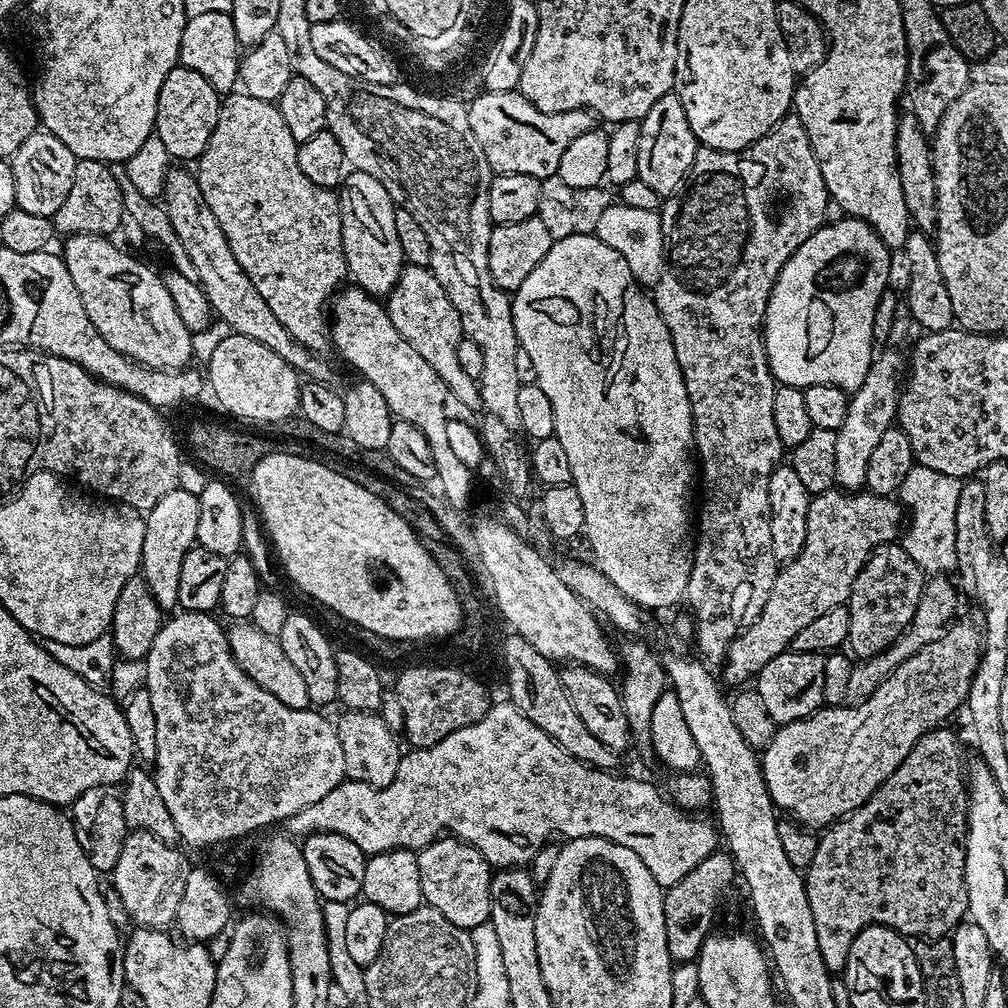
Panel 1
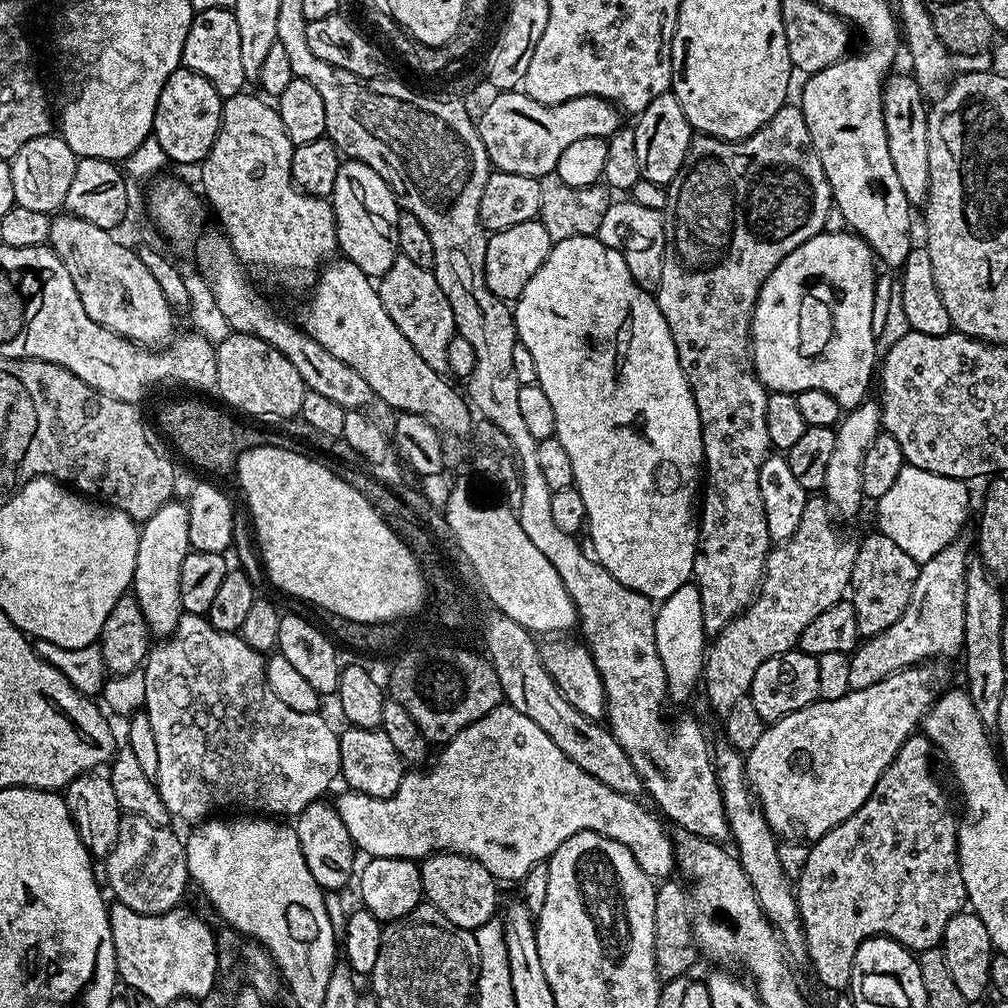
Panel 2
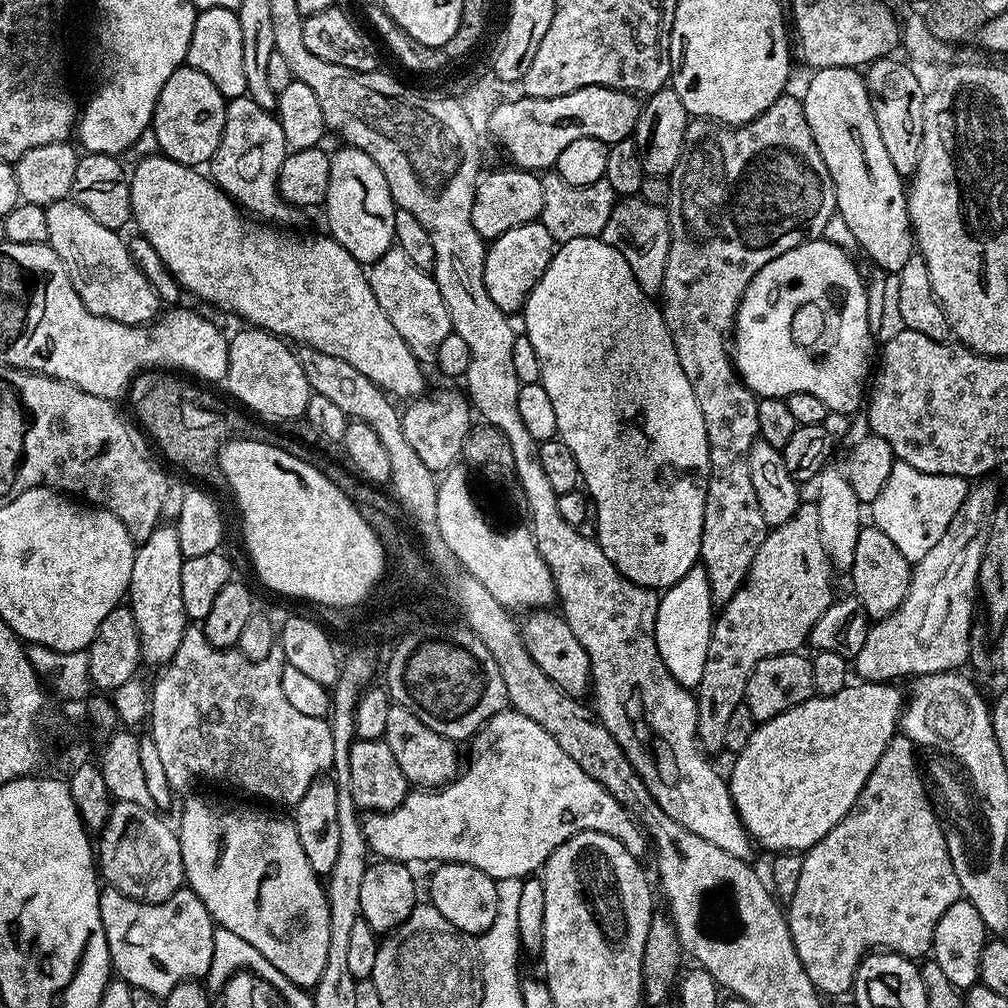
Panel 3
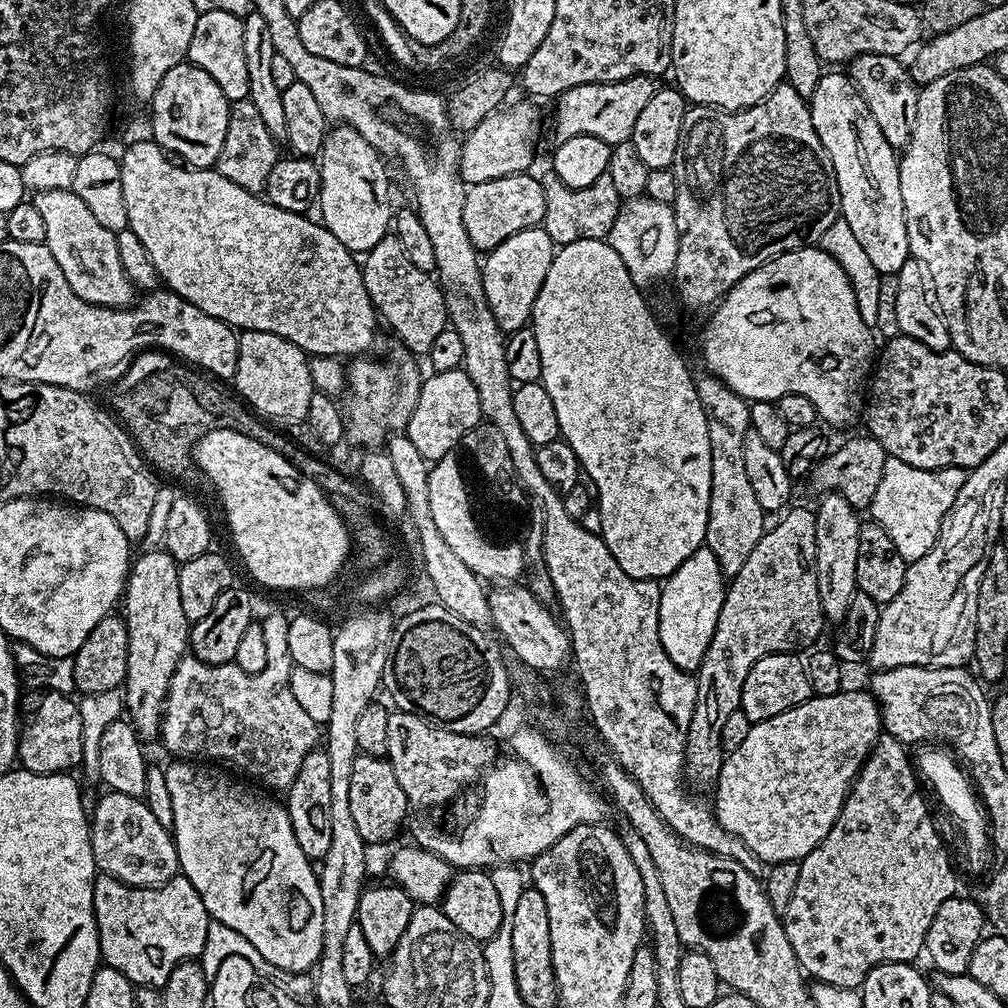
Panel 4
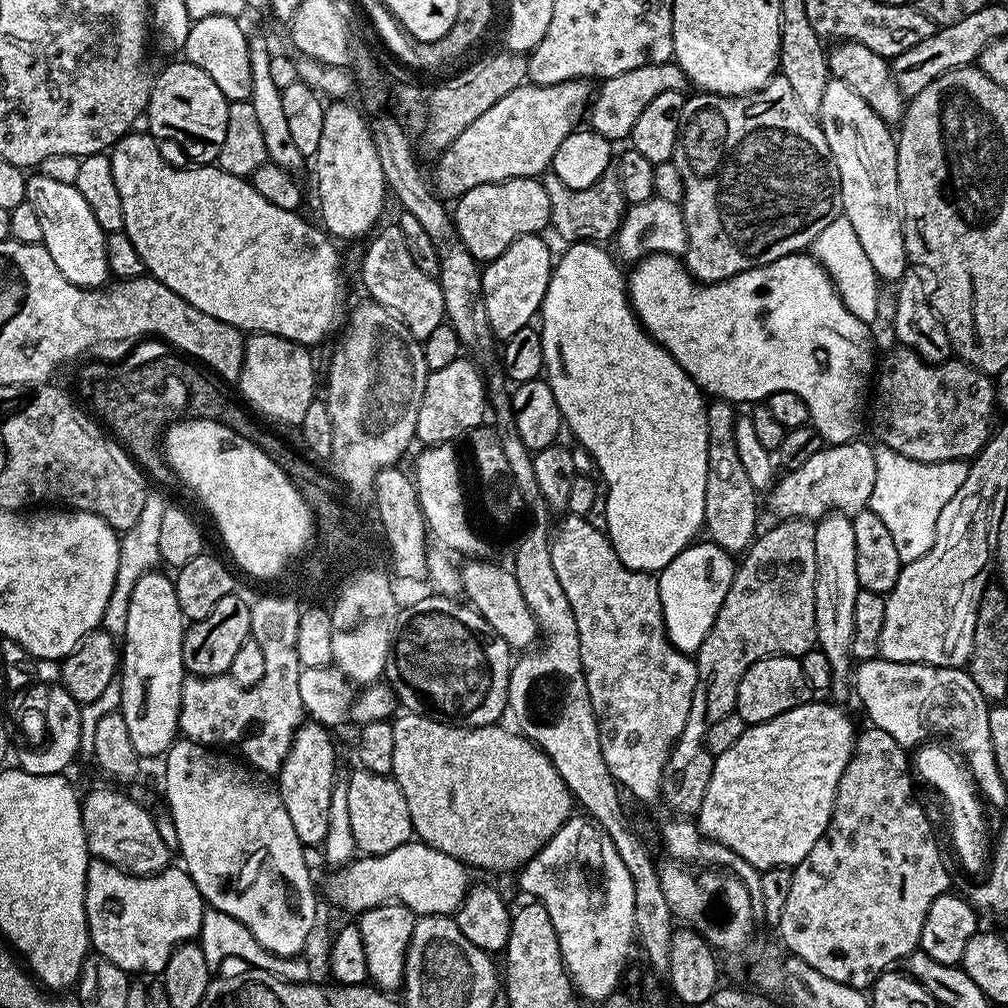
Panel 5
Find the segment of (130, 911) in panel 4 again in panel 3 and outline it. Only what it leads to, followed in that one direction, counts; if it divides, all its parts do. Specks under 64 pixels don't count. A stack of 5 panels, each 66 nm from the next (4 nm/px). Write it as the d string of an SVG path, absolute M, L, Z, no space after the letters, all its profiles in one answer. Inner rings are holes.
M104 886L100 889L98 910L102 914L102 930L106 930L106 946L110 950L112 971L131 987L141 988L163 998L184 980L200 980L210 970L217 925L206 910L202 898L198 898L198 894L194 894L191 888L181 886L161 904L143 904L140 900L122 894L116 888Z

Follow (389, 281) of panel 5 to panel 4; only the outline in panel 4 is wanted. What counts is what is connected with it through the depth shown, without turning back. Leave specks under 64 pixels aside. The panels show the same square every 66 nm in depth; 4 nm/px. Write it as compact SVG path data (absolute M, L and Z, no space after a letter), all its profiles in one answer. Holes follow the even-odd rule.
M389 234L378 242L363 257L362 271L364 285L370 302L377 313L396 331L396 336L405 344L412 354L427 354L430 346L434 346L434 338L449 327L448 311L444 301L444 289L440 287L437 277L431 272L418 270L410 258L406 258L406 250L402 242L394 234Z

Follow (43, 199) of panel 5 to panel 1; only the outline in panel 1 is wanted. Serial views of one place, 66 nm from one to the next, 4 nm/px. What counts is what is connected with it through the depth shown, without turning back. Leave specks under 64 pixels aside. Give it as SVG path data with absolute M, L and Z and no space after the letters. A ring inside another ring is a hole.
M73 232L67 237L62 251L62 259L66 270L70 270L70 278L74 278L74 287L78 290L78 298L82 298L82 306L86 306L86 314L90 314L90 322L94 322L94 330L114 346L129 360L137 360L145 368L157 370L179 370L193 359L191 338L182 324L182 319L175 310L174 301L163 284L163 275L155 272L148 264L143 264L136 256L123 252L111 239L103 236L91 236L81 232Z

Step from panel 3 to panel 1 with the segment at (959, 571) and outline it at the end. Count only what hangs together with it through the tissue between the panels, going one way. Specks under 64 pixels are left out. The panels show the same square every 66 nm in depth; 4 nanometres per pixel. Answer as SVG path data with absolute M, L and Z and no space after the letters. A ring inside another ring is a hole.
M936 574L925 583L924 593L918 602L918 610L914 610L914 618L909 622L904 633L891 644L891 646L880 652L876 656L871 656L868 660L860 660L851 670L850 678L847 681L847 691L844 704L855 706L861 704L864 700L870 698L870 694L874 694L874 690L878 690L878 686L883 680L889 676L899 664L906 662L906 658L910 658L918 650L922 650L922 646L926 646L930 642L934 642L944 632L949 624L953 623L956 612L956 592L958 596L958 588L955 583L948 581L949 577L944 574Z

